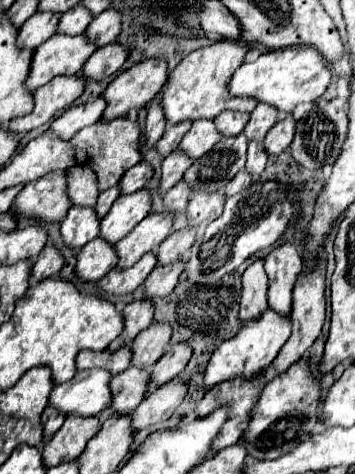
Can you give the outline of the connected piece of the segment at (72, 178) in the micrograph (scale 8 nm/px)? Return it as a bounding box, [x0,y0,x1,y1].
[65,167,99,207]

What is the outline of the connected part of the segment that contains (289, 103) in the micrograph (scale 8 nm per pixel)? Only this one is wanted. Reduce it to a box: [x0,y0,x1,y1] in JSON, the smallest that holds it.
[229,47,331,113]

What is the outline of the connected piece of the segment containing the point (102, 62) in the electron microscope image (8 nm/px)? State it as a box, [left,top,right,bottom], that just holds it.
[81,43,127,79]

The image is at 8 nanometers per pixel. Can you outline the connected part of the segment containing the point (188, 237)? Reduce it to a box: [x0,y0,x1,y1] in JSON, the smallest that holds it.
[155,229,195,267]

